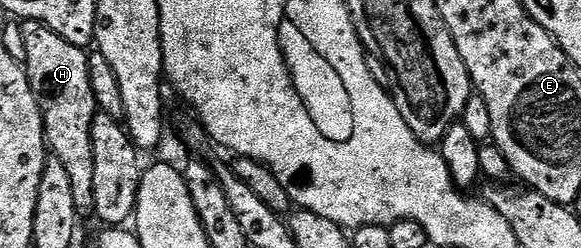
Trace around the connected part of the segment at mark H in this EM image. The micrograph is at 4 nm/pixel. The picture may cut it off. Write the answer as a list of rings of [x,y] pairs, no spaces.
[[[34,20],[24,21],[21,29],[23,46],[27,46],[23,67],[41,107],[48,151],[59,158],[59,162],[63,162],[63,167],[71,177],[71,191],[78,213],[92,213],[95,202],[95,158],[91,146],[91,122],[97,117],[99,109],[91,90],[86,49],[71,46],[71,42]]]

